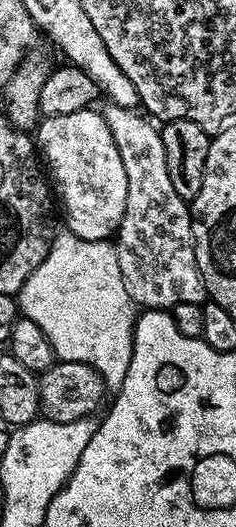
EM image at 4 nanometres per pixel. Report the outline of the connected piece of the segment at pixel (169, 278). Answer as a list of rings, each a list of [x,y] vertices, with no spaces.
[[[109,104],[107,108],[103,110],[104,118],[110,127],[110,135],[114,135],[118,155],[122,155],[122,167],[126,167],[126,211],[122,215],[120,228],[114,234],[118,267],[122,271],[122,283],[126,283],[126,295],[130,295],[133,306],[141,310],[171,311],[178,303],[200,305],[206,294],[194,255],[192,211],[186,198],[178,195],[178,191],[174,191],[174,183],[170,183],[159,128],[147,116],[139,117],[139,112],[114,104]]]

